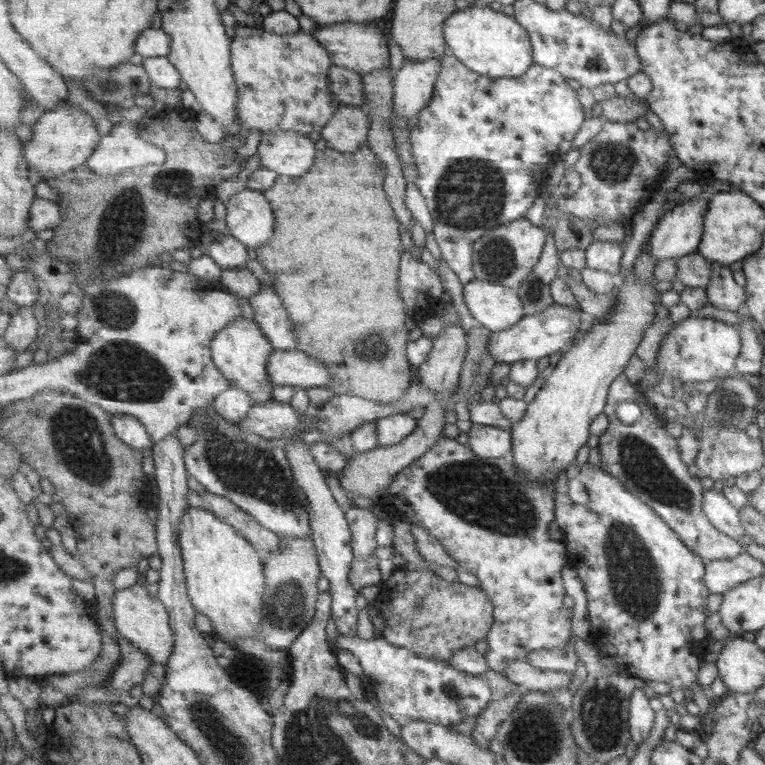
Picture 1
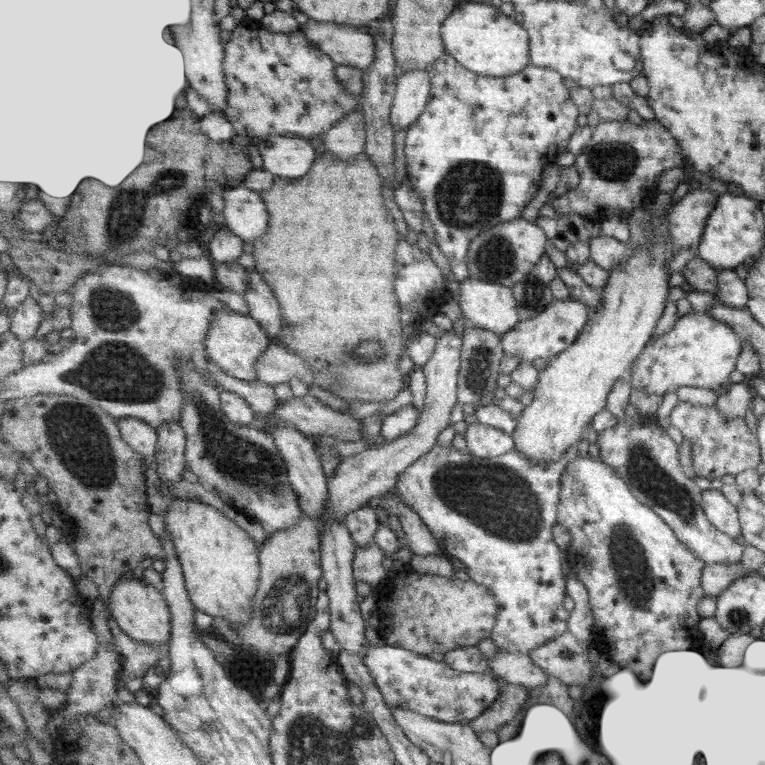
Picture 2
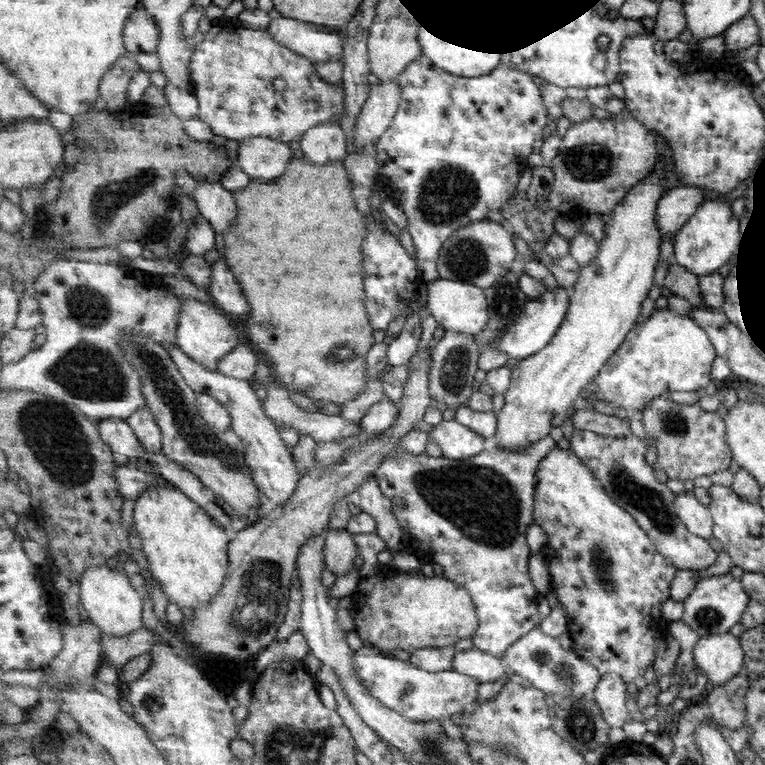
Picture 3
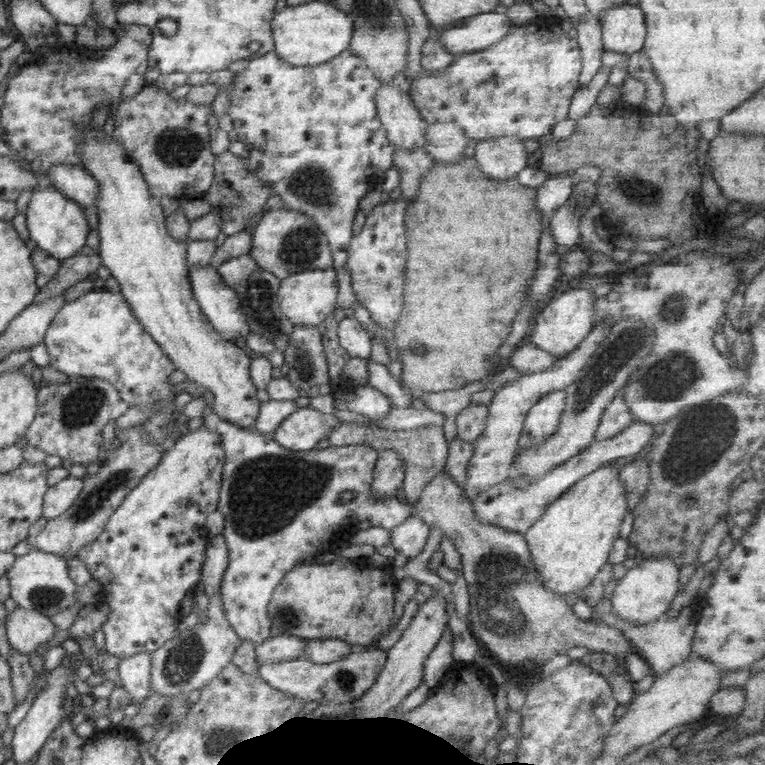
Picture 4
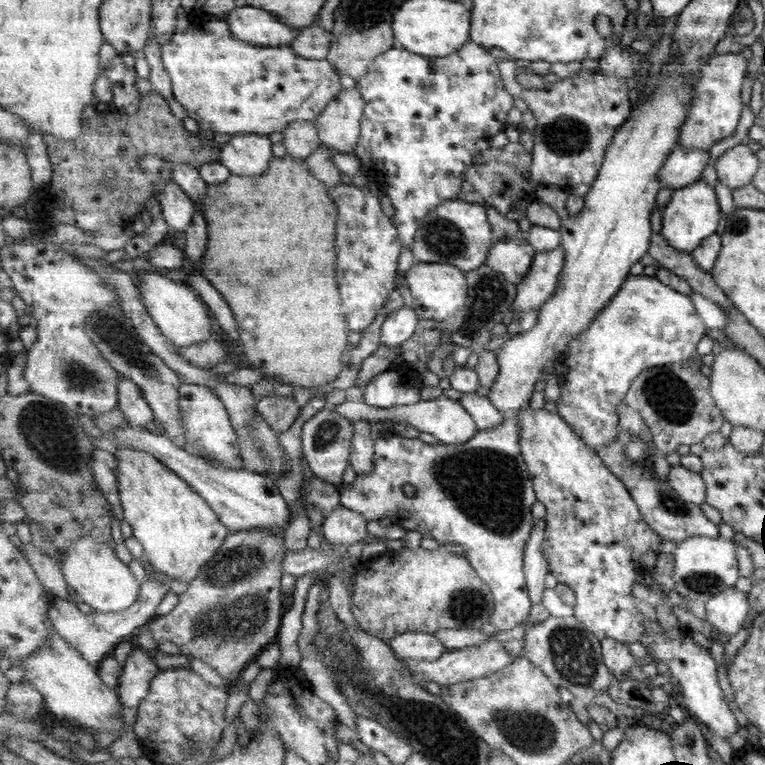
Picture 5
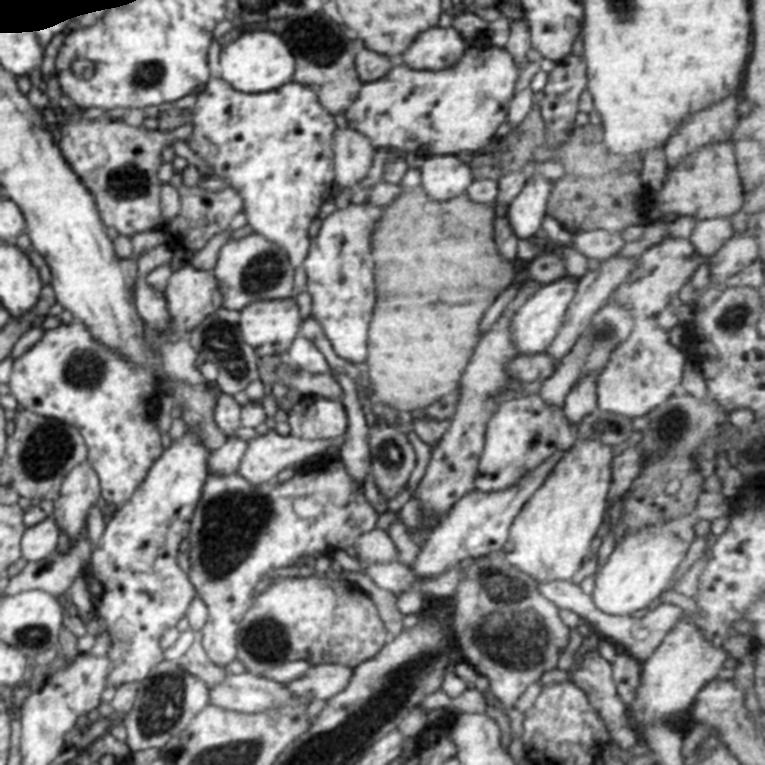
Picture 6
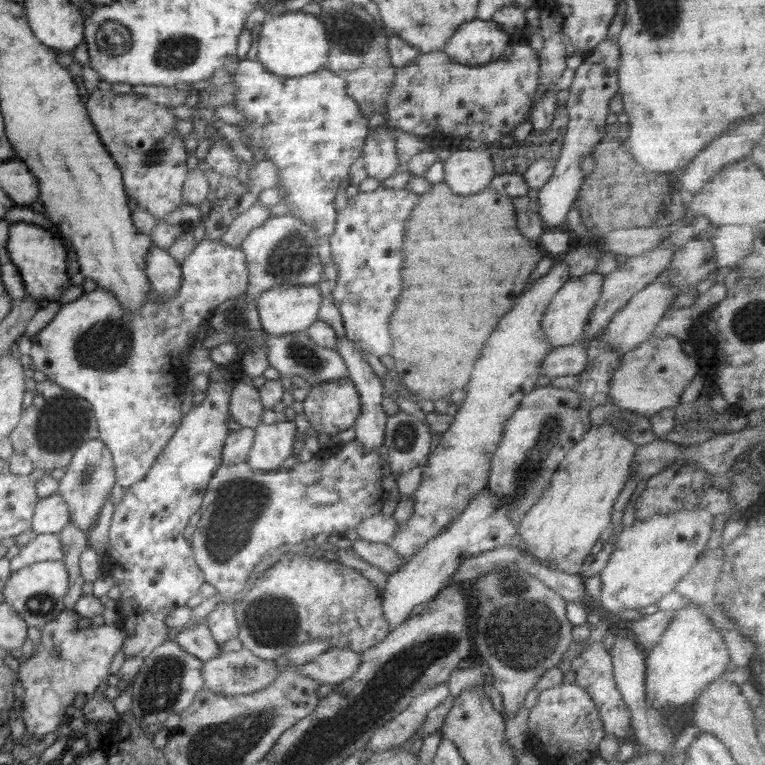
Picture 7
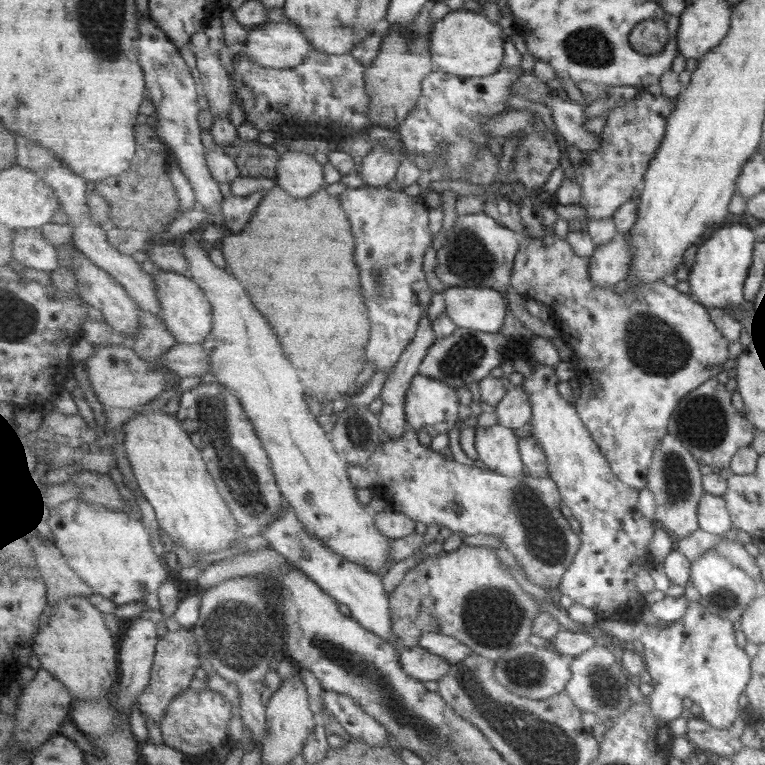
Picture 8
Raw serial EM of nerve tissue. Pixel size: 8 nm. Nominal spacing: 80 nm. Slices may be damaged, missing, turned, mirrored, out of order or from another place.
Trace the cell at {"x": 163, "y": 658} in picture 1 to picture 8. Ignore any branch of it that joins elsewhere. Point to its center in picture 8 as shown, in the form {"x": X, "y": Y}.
{"x": 112, "y": 551}

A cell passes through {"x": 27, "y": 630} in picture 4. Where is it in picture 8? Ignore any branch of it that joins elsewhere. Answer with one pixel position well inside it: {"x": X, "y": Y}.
{"x": 764, "y": 617}

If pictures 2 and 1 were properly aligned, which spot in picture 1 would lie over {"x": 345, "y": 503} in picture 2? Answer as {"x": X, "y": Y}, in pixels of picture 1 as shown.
{"x": 345, "y": 503}

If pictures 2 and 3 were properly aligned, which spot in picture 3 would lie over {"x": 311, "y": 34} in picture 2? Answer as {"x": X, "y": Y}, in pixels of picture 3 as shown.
{"x": 288, "y": 33}

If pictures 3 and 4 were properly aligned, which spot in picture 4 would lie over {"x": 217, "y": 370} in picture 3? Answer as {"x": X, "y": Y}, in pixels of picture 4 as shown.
{"x": 542, "y": 367}

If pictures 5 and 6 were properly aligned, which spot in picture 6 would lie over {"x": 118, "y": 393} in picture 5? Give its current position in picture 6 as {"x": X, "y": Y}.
{"x": 595, "y": 401}

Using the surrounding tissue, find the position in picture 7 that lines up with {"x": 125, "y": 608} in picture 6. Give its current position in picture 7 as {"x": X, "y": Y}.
{"x": 132, "y": 584}

